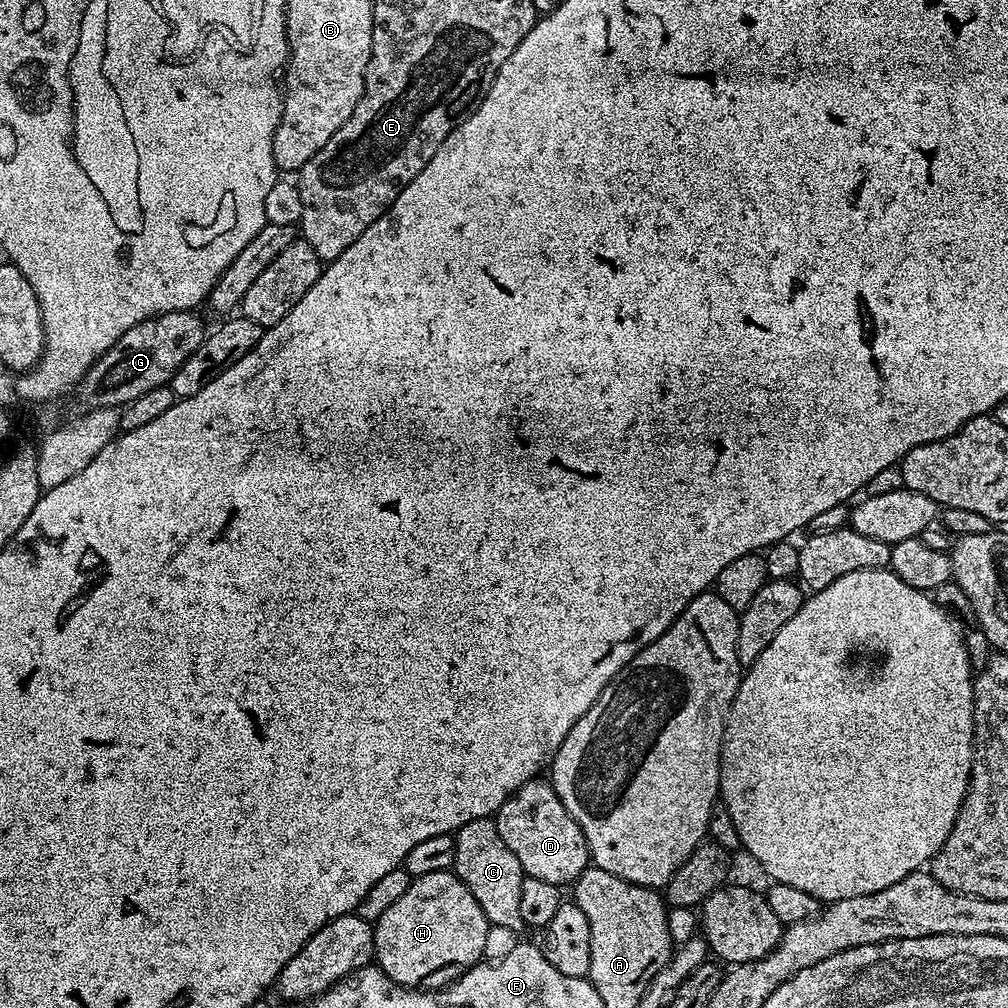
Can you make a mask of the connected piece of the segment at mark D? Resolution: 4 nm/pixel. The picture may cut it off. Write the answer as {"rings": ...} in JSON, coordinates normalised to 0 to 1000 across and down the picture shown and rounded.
{"rings":[[[533,772],[518,779],[492,805],[490,813],[494,819],[494,827],[498,827],[498,835],[502,835],[502,839],[506,839],[510,851],[514,851],[514,855],[518,855],[518,863],[521,869],[538,871],[538,875],[561,879],[560,877],[566,878],[570,875],[585,859],[581,831],[577,827],[573,815],[569,815],[569,812],[565,812],[562,800],[558,800],[554,788],[549,784],[547,777],[543,773]]]}

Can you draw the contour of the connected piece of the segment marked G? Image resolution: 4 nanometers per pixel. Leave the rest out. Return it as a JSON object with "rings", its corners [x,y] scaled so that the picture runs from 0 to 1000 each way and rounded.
{"rings":[[[193,309],[166,310],[160,313],[150,313],[137,323],[125,327],[105,351],[92,359],[90,367],[84,371],[77,382],[79,397],[87,407],[114,405],[133,399],[148,387],[170,382],[171,373],[200,343],[204,332],[202,317],[193,313]]]}

